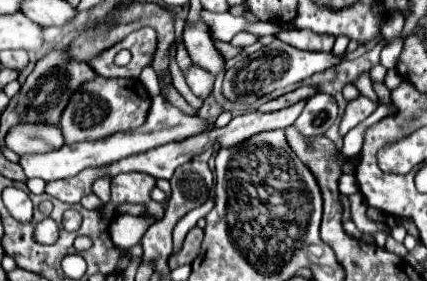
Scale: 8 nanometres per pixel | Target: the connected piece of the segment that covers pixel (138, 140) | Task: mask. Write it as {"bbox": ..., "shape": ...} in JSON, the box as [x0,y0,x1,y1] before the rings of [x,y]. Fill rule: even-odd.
{"bbox":[20,95,208,181],"shape":[[[162,95],[152,99],[152,107],[148,113],[148,119],[142,127],[128,131],[128,133],[114,133],[106,139],[100,139],[98,143],[74,143],[74,145],[62,145],[58,151],[50,151],[46,155],[24,155],[20,157],[20,165],[26,171],[28,177],[40,177],[44,181],[56,181],[56,179],[68,179],[74,177],[78,171],[86,167],[102,167],[114,161],[120,161],[124,157],[132,157],[150,149],[156,149],[160,145],[172,143],[172,141],[182,141],[190,135],[204,133],[208,129],[208,121],[202,119],[200,115],[188,117],[176,107],[172,107]]]}

